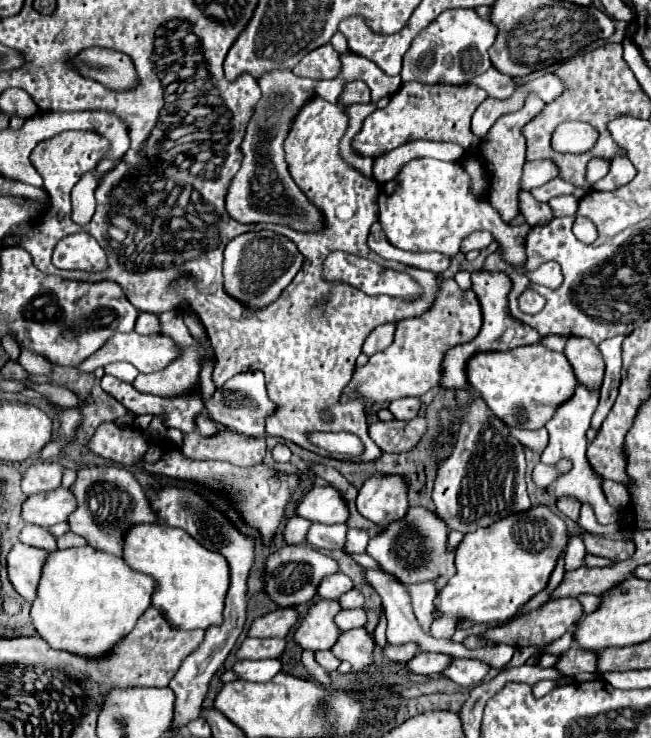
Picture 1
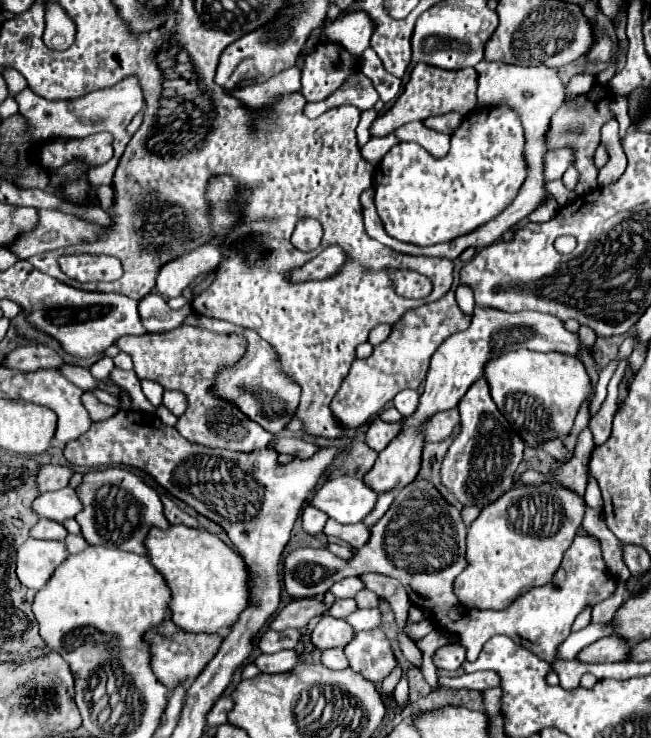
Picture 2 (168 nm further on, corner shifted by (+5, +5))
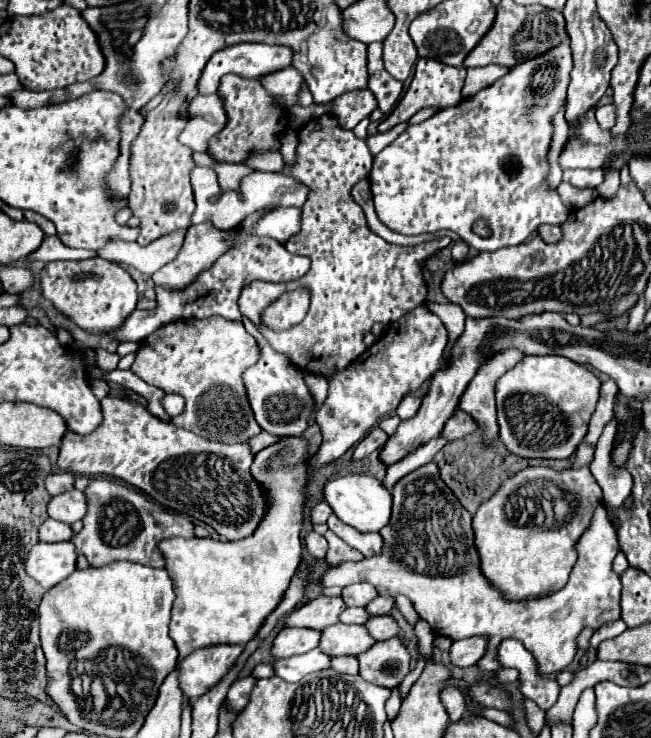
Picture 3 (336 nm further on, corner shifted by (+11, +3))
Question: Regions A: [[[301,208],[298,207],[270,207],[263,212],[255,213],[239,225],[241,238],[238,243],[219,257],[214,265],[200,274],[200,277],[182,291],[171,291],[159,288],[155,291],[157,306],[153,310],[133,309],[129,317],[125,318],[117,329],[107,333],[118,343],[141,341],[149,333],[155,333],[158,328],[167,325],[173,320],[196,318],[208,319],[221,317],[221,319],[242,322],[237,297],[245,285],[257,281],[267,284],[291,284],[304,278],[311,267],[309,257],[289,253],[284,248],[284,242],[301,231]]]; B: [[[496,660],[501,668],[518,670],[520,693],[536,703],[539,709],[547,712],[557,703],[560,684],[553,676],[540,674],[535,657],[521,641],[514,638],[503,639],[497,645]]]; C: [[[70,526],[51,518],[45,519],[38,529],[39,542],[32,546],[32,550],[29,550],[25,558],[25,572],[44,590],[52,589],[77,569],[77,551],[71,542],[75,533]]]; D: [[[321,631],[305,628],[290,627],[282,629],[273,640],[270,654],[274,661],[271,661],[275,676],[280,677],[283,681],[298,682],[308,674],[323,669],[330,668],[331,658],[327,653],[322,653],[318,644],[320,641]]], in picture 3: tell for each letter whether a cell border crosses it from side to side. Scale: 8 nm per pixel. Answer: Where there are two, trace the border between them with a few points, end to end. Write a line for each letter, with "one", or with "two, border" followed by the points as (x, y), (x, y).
A: two, border (272, 209), (255, 221), (250, 232), (256, 236), (270, 236), (282, 243)
B: one
C: two, border (70, 541), (54, 542), (39, 542)
D: two, border (317, 648), (314, 647), (300, 654), (292, 654), (275, 659)

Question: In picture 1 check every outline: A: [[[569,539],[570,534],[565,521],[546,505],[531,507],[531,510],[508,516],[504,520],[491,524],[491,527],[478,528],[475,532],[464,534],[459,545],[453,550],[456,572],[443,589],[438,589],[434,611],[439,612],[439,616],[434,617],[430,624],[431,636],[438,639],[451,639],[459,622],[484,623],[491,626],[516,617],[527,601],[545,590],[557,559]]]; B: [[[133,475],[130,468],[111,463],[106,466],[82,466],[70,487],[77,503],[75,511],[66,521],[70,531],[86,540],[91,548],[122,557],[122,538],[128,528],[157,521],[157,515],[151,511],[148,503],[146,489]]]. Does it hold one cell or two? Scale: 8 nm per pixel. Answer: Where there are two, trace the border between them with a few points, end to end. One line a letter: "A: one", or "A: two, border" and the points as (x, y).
A: one
B: one

